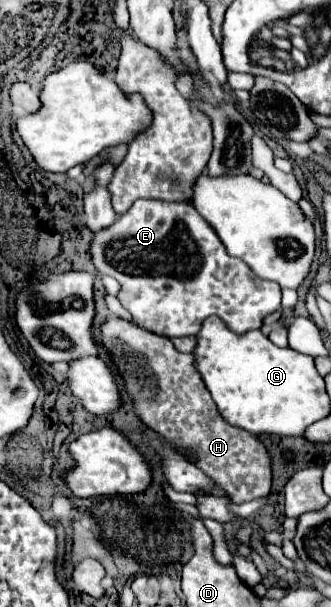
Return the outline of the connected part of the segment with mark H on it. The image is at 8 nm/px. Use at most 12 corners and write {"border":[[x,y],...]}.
{"border":[[119,317],[99,343],[141,421],[229,497],[203,517],[269,495],[265,445],[219,415],[169,339]]}

